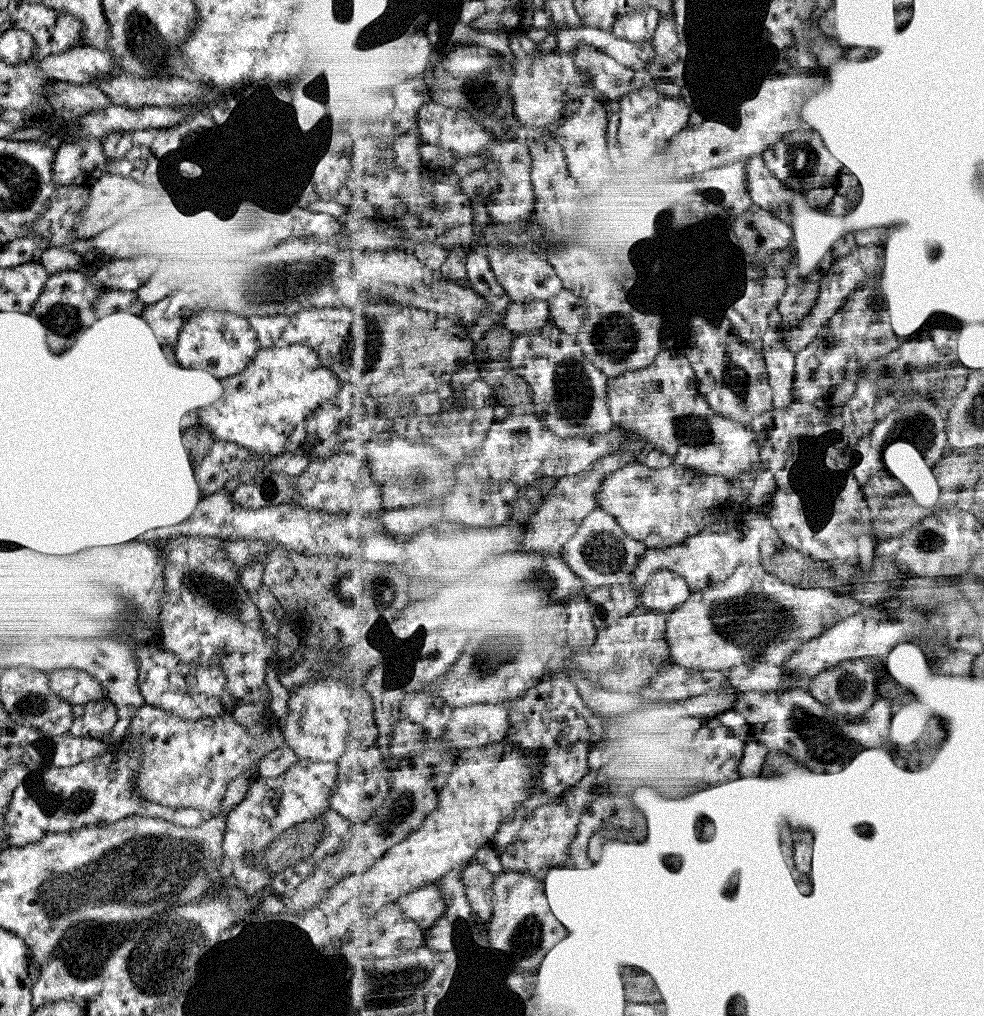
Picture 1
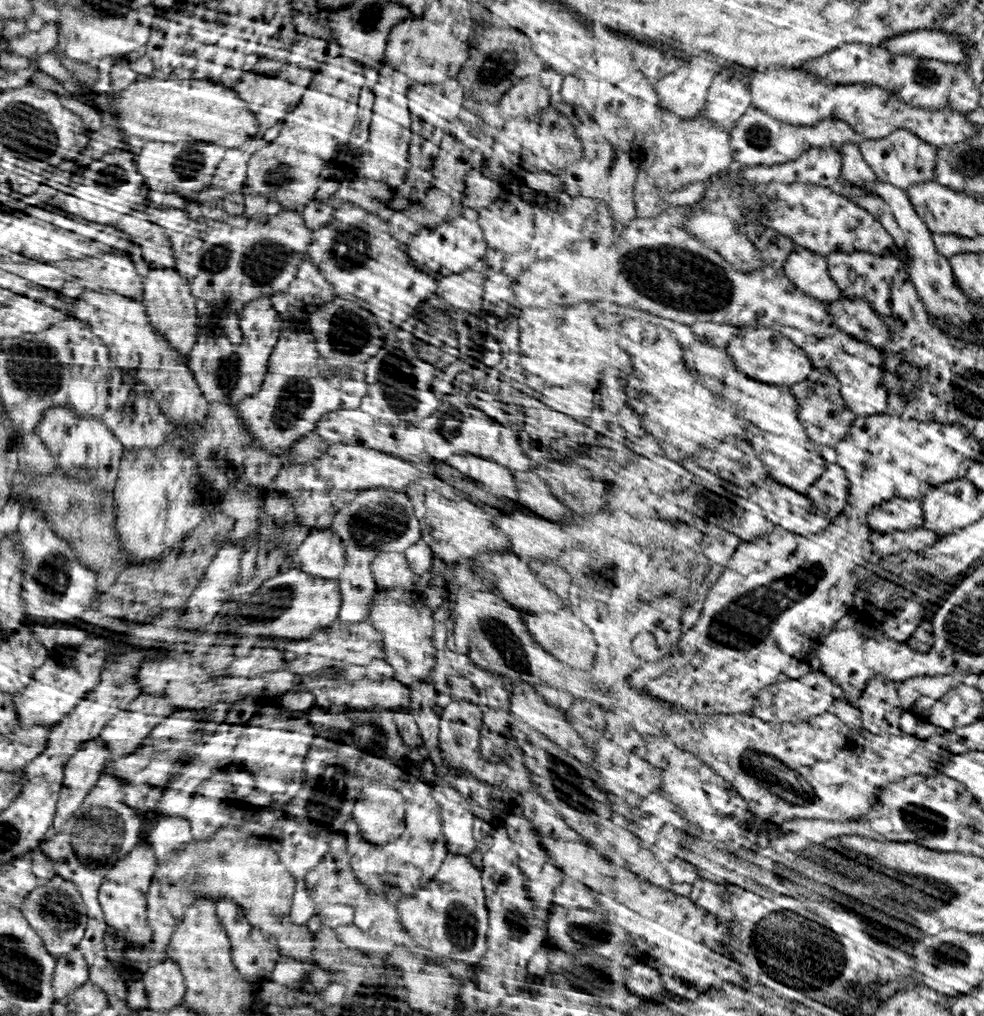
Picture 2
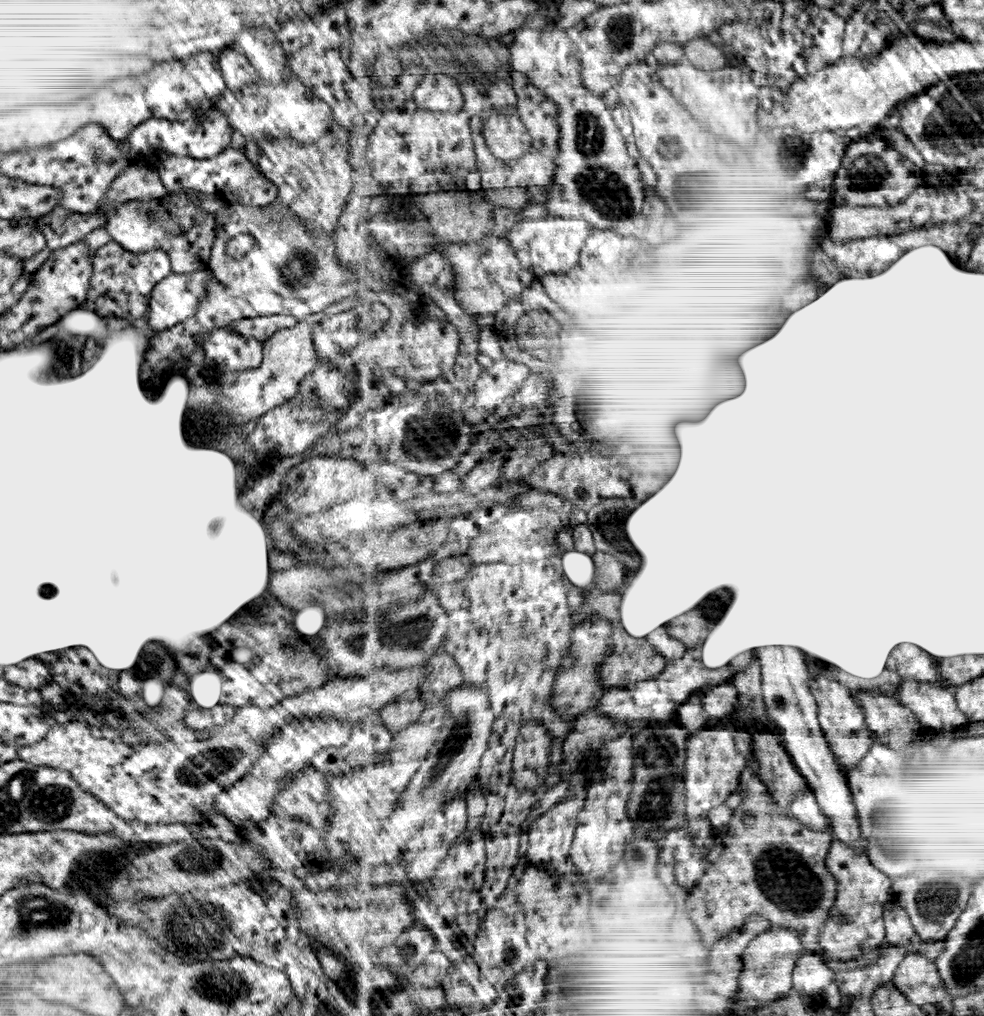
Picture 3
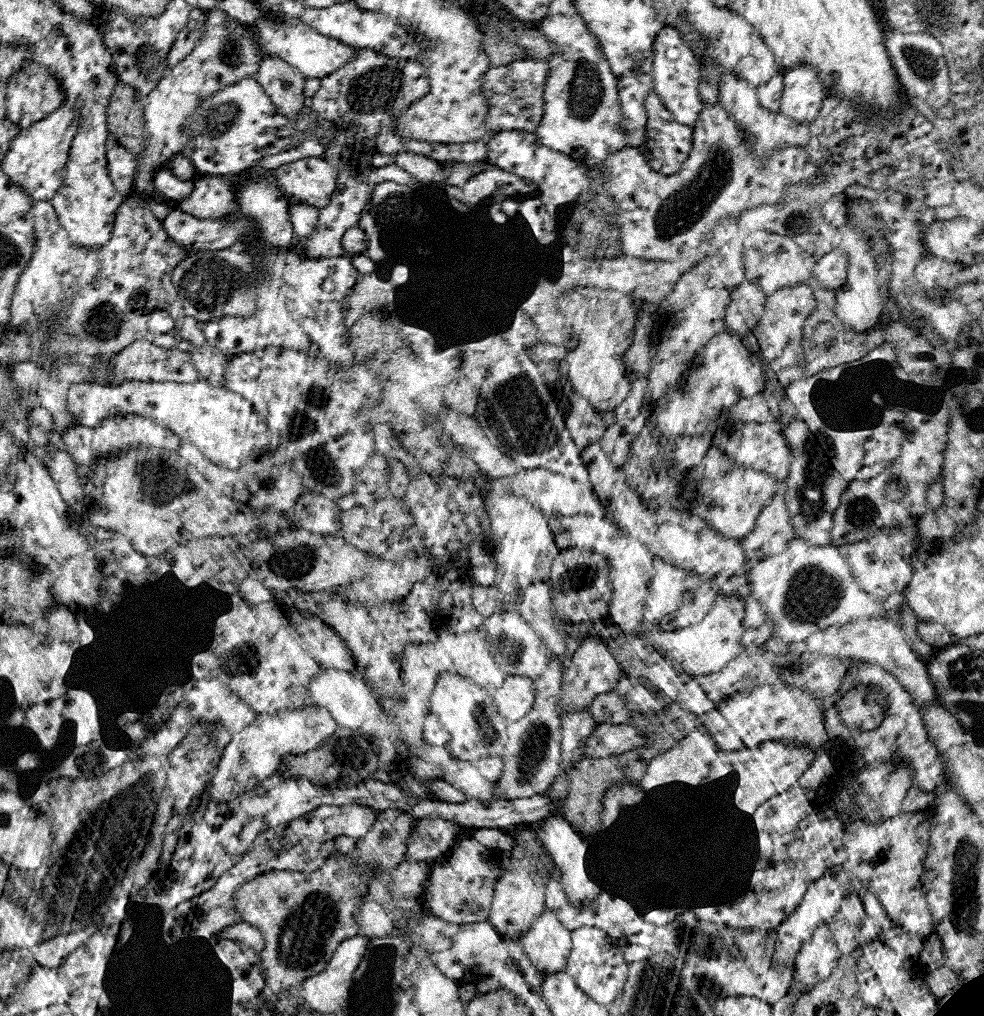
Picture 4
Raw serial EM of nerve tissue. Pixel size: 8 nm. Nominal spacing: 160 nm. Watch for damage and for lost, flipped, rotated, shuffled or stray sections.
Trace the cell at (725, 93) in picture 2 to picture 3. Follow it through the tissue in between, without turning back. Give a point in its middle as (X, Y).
(237, 73)

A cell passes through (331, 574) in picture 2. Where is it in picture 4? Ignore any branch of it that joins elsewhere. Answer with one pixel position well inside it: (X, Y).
(514, 703)

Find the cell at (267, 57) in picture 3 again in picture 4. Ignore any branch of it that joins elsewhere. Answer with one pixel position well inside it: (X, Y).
(803, 92)

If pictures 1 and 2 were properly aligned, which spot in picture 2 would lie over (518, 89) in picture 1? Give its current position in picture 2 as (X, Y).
(455, 71)

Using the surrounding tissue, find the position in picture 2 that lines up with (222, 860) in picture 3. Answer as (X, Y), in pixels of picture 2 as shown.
(761, 874)

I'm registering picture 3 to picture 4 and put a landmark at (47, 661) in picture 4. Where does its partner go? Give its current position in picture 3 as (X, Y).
(422, 995)

